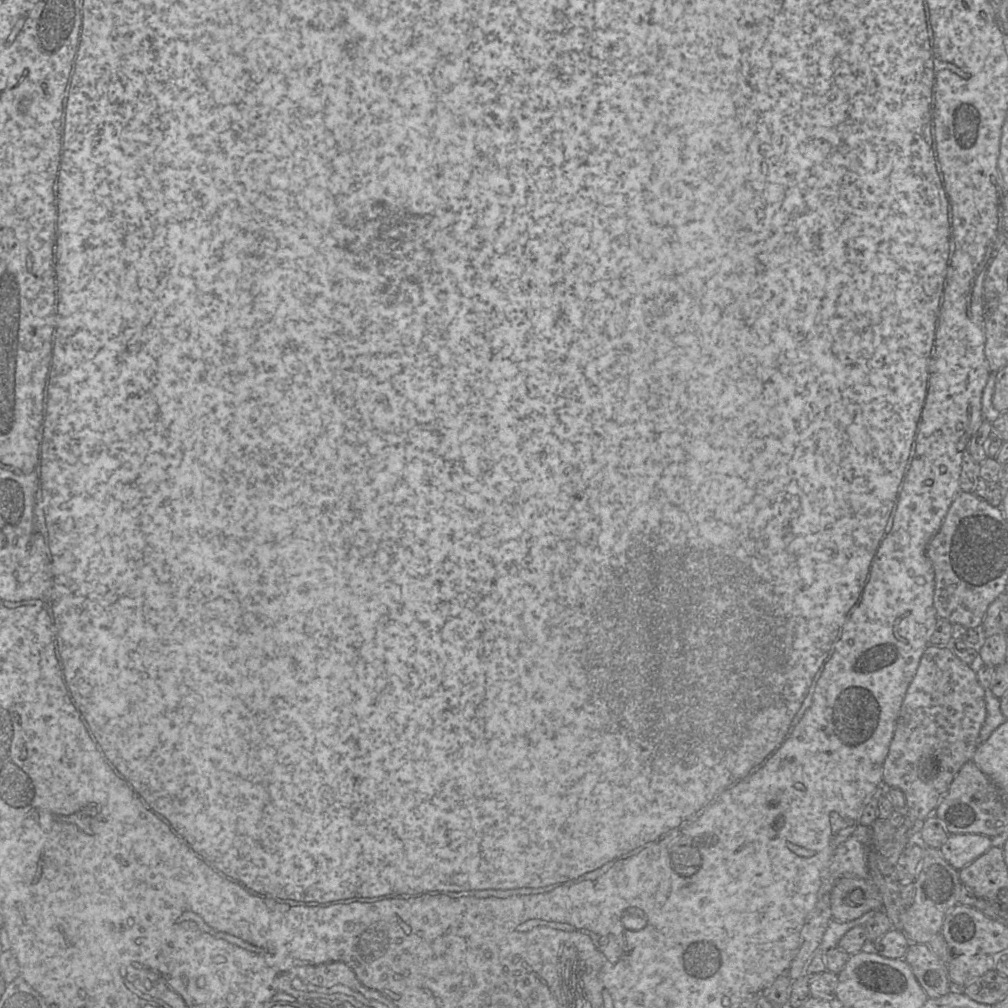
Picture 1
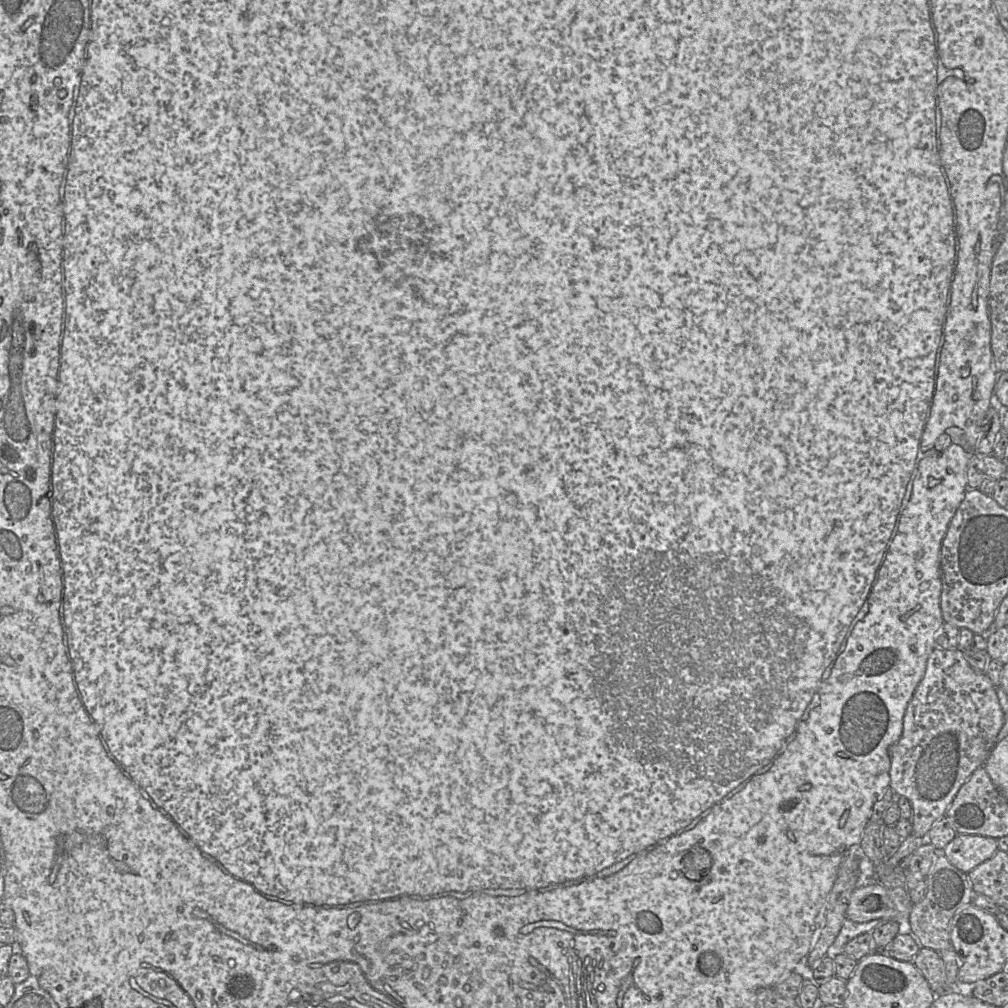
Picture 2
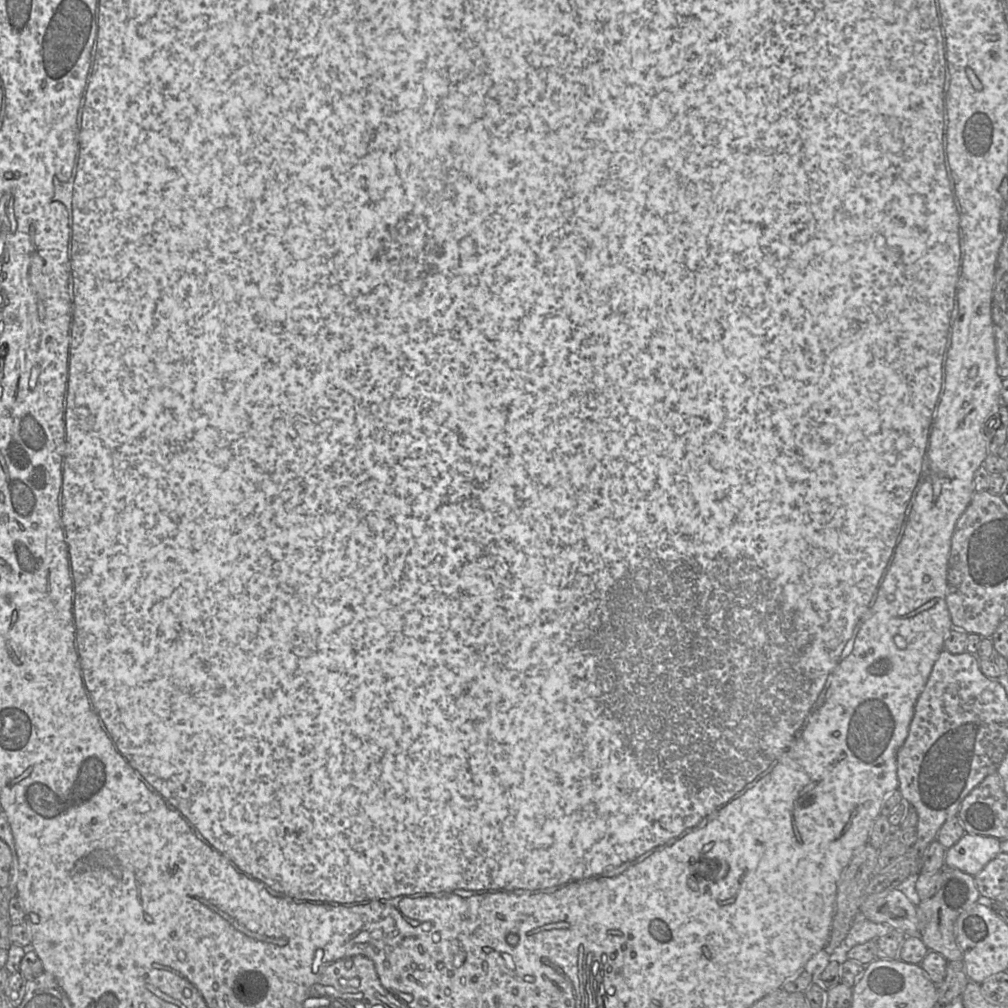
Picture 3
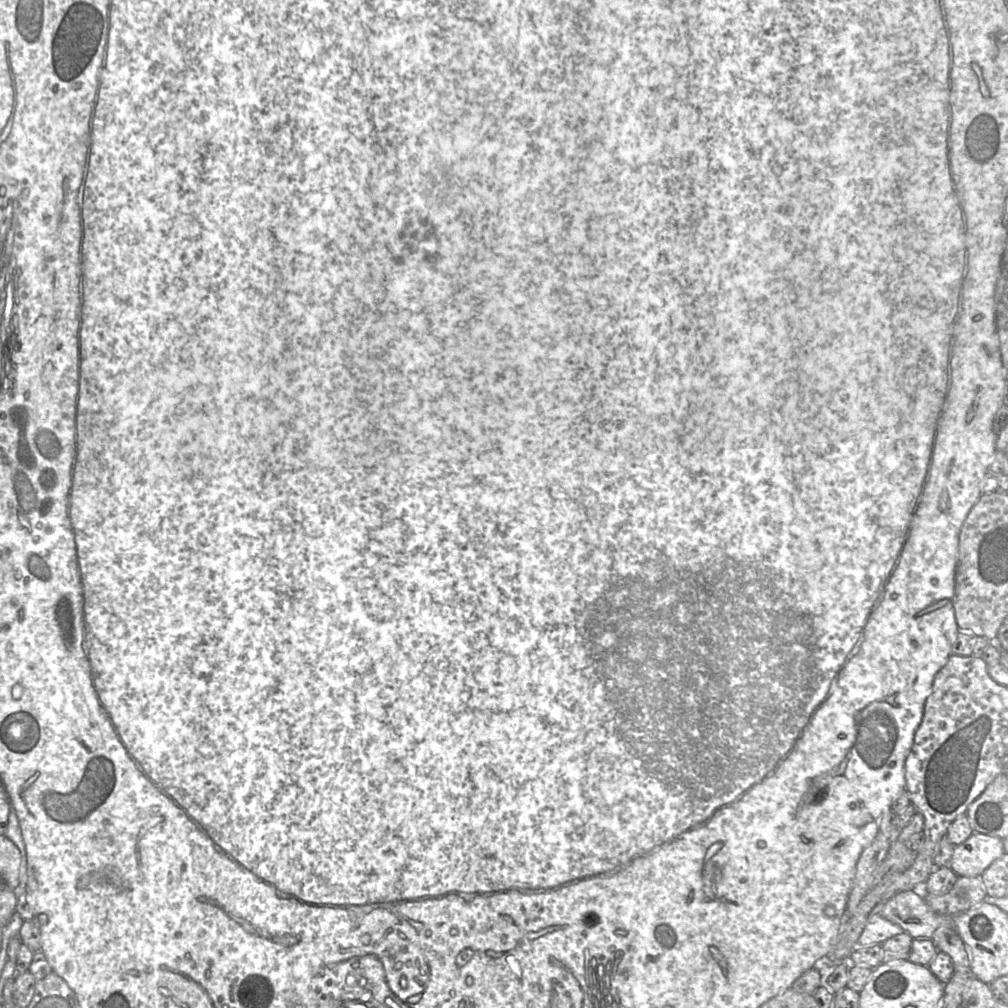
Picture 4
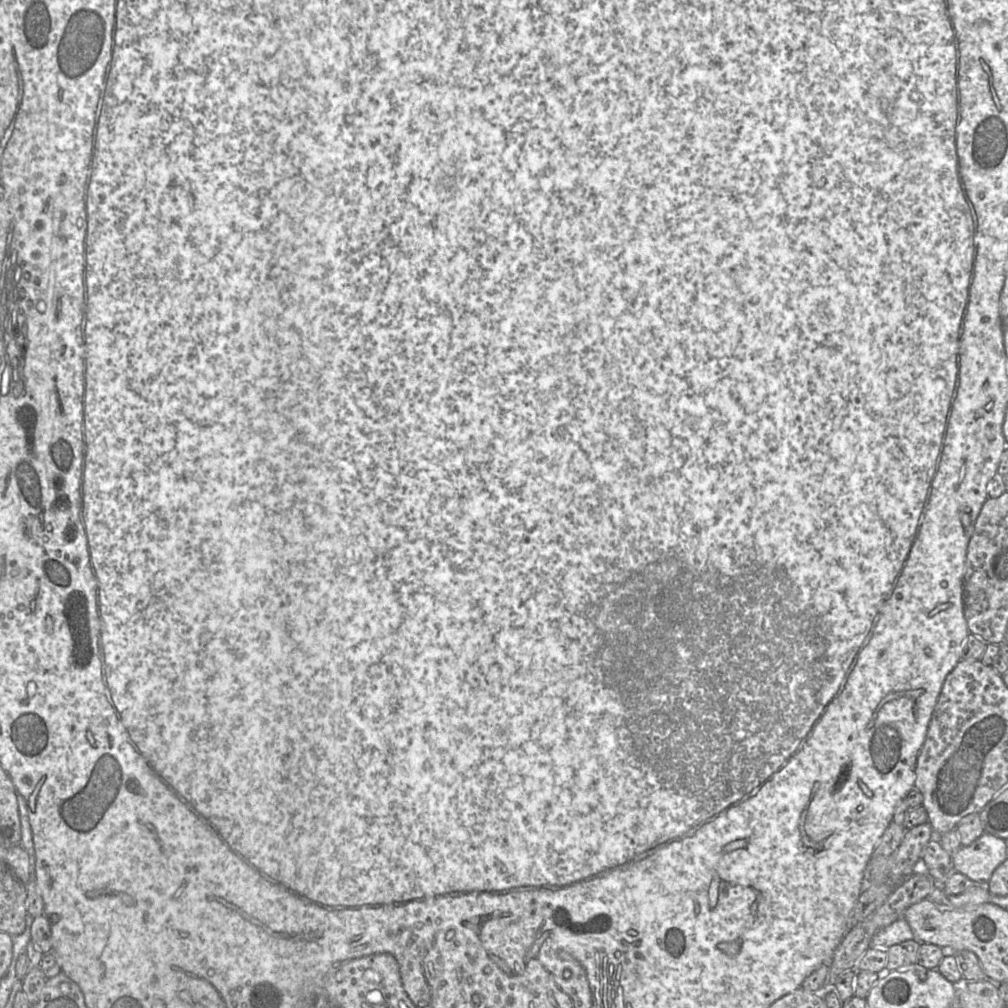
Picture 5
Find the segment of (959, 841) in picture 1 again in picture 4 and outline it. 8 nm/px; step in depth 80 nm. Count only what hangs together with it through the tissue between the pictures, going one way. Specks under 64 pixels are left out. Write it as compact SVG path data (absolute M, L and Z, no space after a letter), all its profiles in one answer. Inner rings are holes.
M974 832L966 841L954 846L949 868L959 877L979 878L1003 853L1000 838Z

